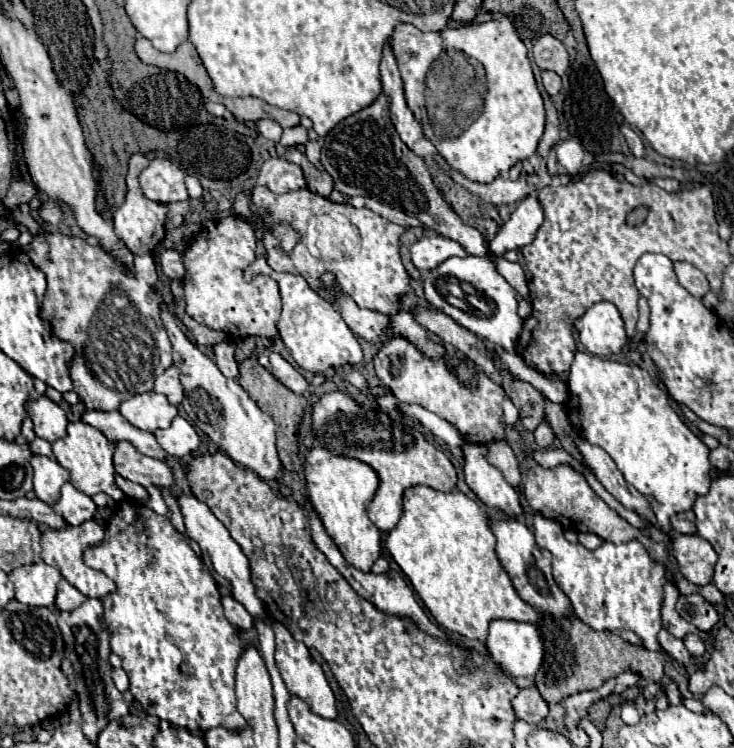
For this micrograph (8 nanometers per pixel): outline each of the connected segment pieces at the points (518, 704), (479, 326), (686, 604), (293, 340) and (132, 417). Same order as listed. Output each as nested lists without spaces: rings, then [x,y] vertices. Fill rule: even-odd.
[[[534,687],[520,689],[520,693],[512,699],[512,709],[518,719],[522,719],[530,725],[542,723],[542,719],[548,715],[548,705],[540,697],[538,689],[534,689]]]
[[[452,257],[446,259],[436,269],[430,269],[424,275],[424,297],[426,301],[440,311],[440,297],[446,299],[448,295],[460,295],[458,299],[466,299],[468,305],[468,319],[456,321],[470,333],[488,339],[490,343],[500,345],[508,353],[516,353],[516,341],[522,331],[520,315],[518,315],[518,301],[516,291],[506,283],[506,279],[496,271],[490,257]]]
[[[694,593],[694,595],[680,595],[678,603],[676,603],[676,611],[678,611],[678,615],[682,619],[692,623],[700,631],[710,631],[716,625],[716,621],[718,621],[718,613],[712,607],[712,603],[708,603],[698,593]]]
[[[264,255],[256,257],[256,260],[245,269],[245,281],[250,282],[254,276],[259,274],[259,271],[265,275],[270,275],[280,287],[282,315],[278,321],[278,331],[280,331],[280,337],[282,337],[284,345],[288,347],[292,359],[304,371],[322,373],[330,367],[358,365],[358,361],[362,359],[360,343],[356,341],[354,333],[348,329],[342,315],[334,309],[334,305],[330,301],[326,301],[318,293],[314,293],[308,287],[308,283],[304,281],[304,277],[288,275],[288,273],[276,273],[274,269],[270,269]]]
[[[156,391],[134,395],[120,403],[122,417],[130,421],[134,427],[142,431],[156,431],[156,429],[168,429],[172,419],[178,415],[176,407],[168,403],[168,399]]]

